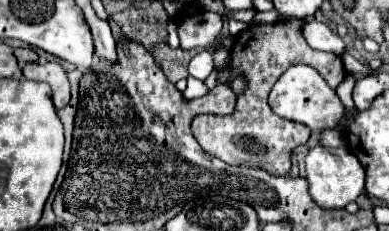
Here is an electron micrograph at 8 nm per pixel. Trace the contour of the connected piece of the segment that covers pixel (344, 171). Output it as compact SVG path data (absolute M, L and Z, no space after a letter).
M314 147L306 155L306 179L310 183L312 199L324 209L340 209L348 203L356 201L364 191L364 169L346 147L330 149L330 147Z

